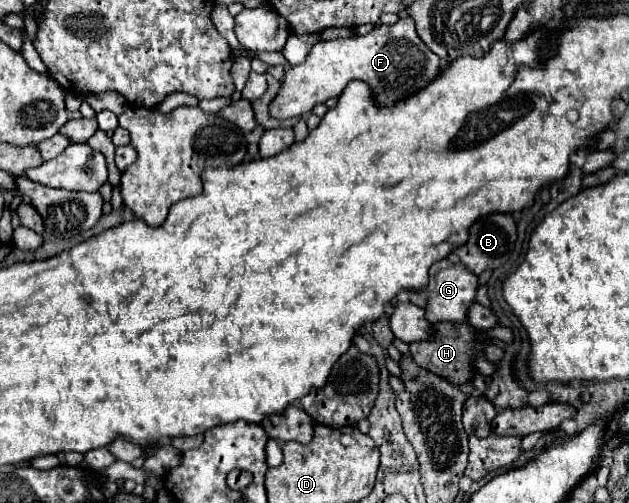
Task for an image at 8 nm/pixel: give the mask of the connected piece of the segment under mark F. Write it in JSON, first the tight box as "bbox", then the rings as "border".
{"bbox":[270,17,440,119],"border":[[[410,17],[398,19],[394,25],[378,25],[368,35],[354,35],[346,39],[318,41],[304,63],[286,69],[282,85],[276,97],[270,101],[270,117],[290,119],[310,113],[314,105],[326,103],[332,97],[340,97],[344,87],[352,79],[364,81],[372,95],[376,107],[390,107],[402,99],[412,97],[432,83],[440,73],[440,59],[434,55],[418,37],[414,21]]]}

